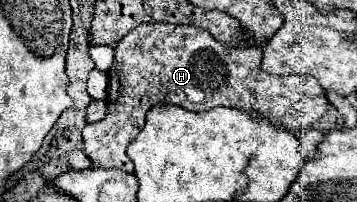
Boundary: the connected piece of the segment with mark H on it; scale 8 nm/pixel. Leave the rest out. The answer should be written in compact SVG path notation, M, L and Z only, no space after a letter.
M139 25L115 45L115 61L107 71L107 115L83 127L81 141L85 155L97 167L115 167L133 173L133 163L125 149L143 129L147 111L157 103L179 105L187 111L209 111L223 105L249 115L263 115L273 125L291 131L307 131L329 107L325 89L309 75L279 77L261 71L261 53L257 47L231 49L221 45L209 31L193 25Z

